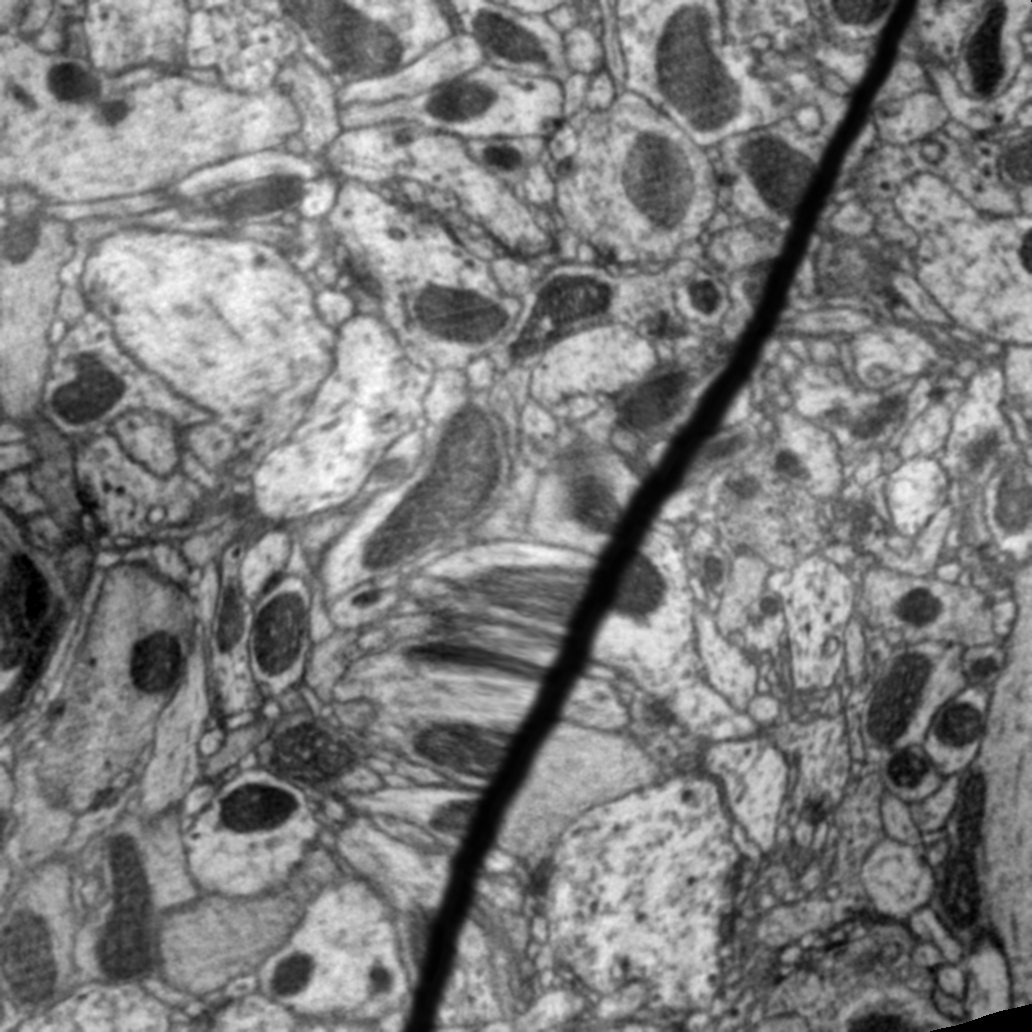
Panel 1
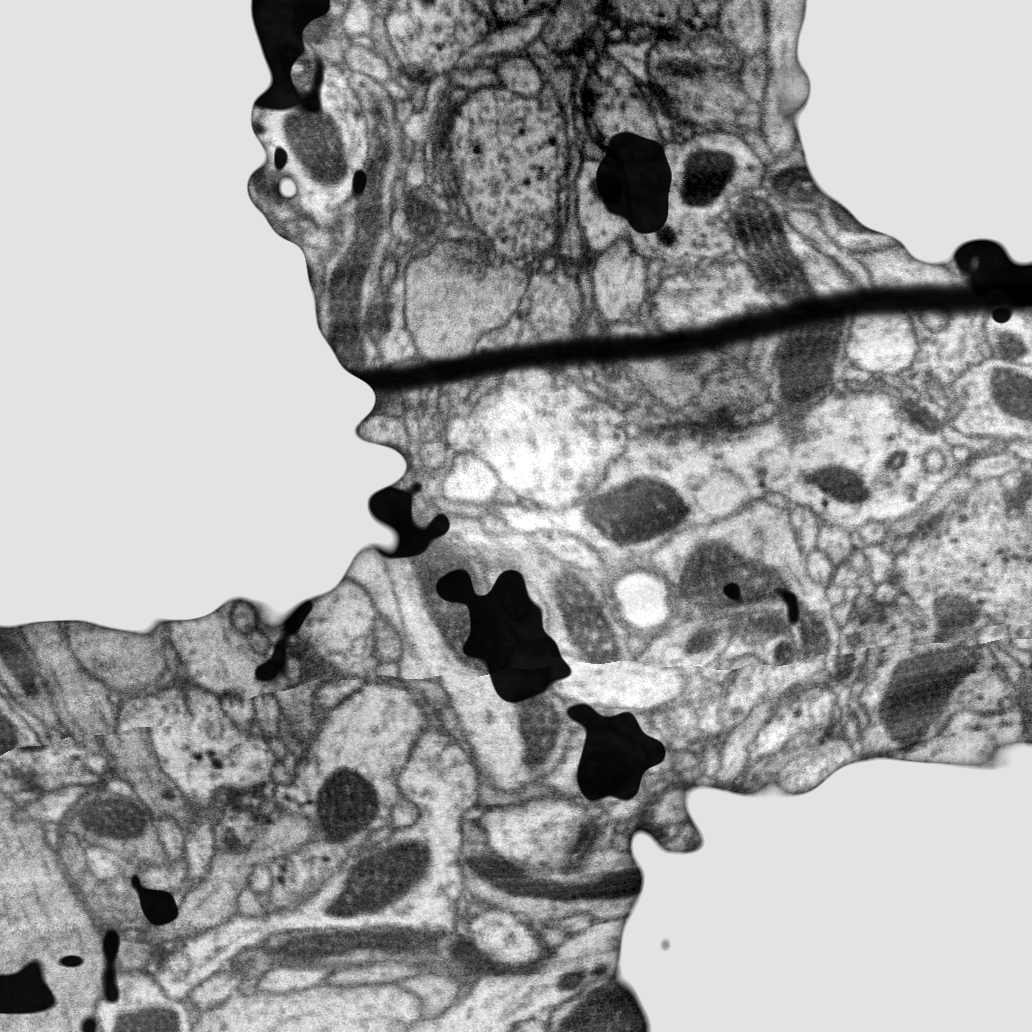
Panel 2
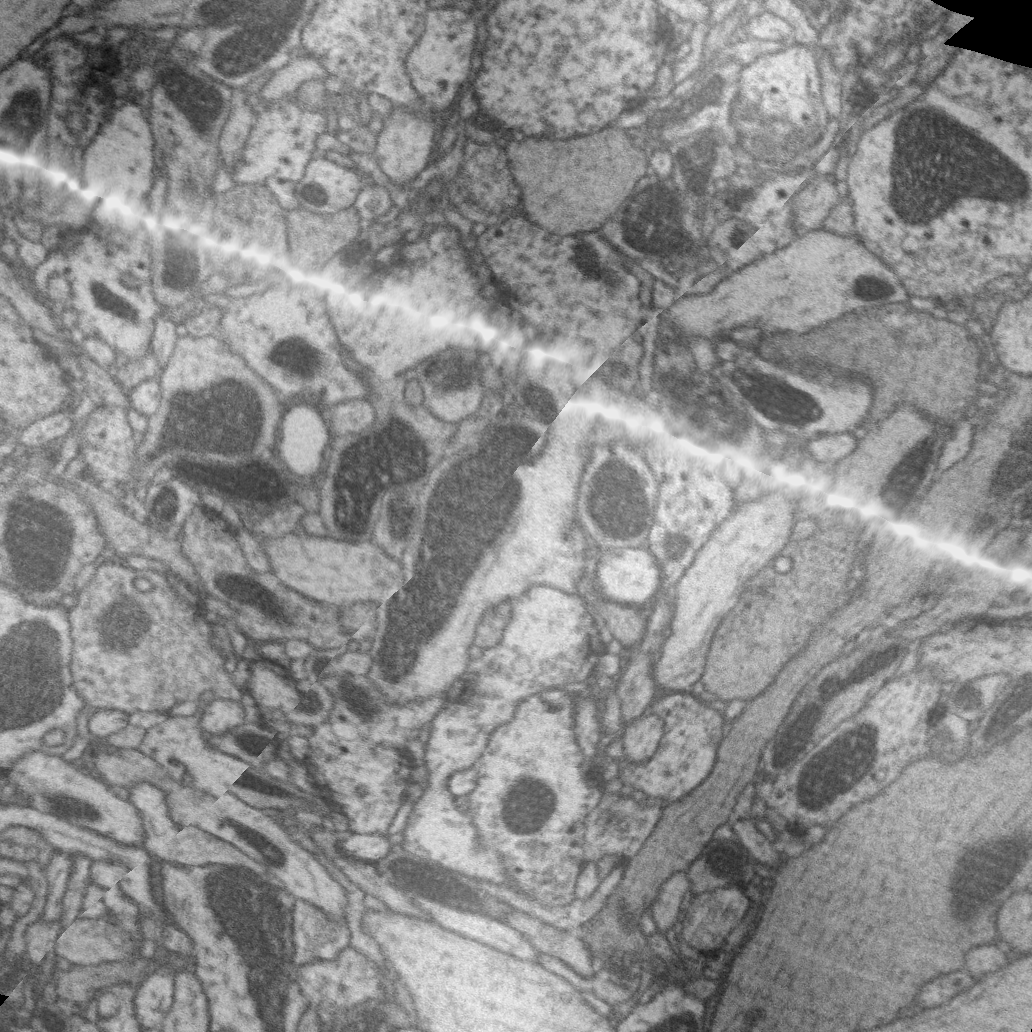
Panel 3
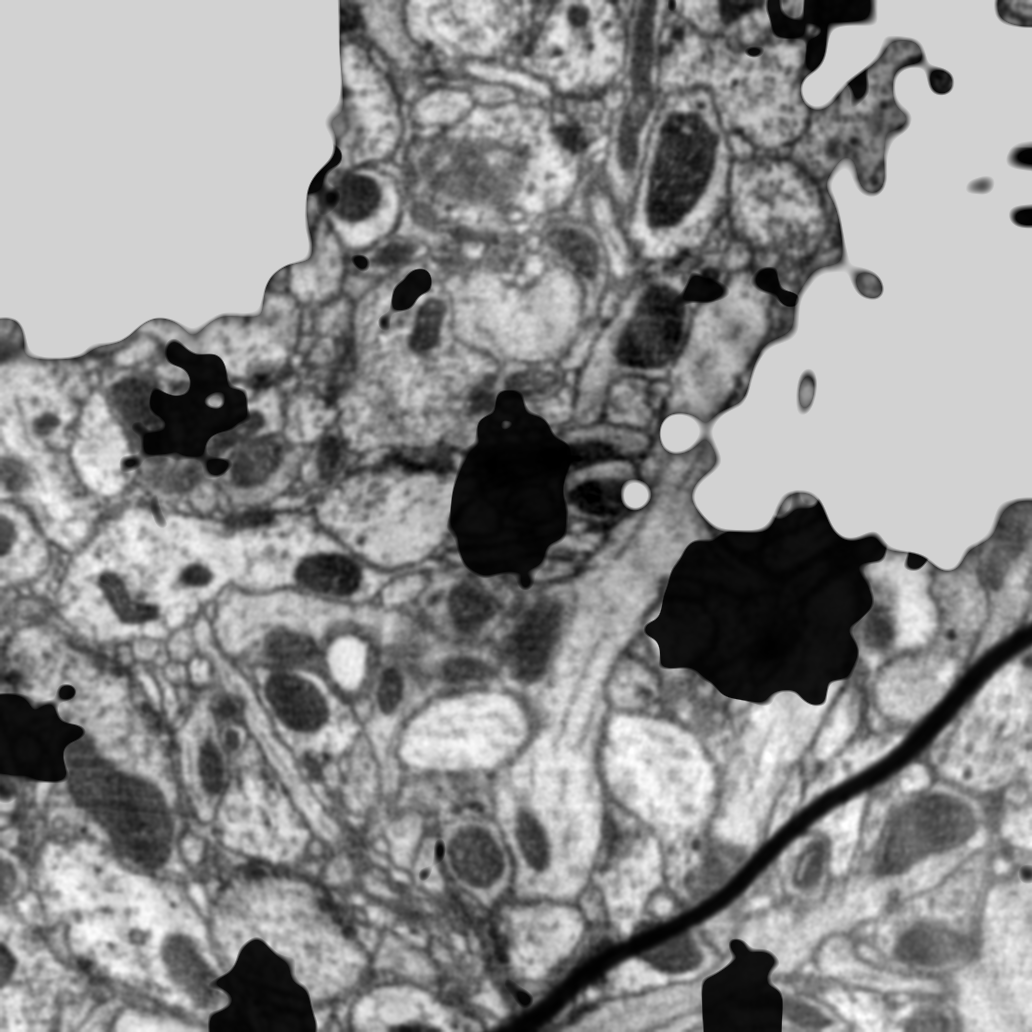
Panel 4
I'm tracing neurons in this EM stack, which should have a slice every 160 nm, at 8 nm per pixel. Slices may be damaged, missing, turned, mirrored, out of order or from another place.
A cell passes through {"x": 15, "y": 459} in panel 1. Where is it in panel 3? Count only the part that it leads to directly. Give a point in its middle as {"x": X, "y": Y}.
{"x": 760, "y": 850}

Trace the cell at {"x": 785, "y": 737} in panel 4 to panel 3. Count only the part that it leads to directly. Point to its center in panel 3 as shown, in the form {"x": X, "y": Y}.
{"x": 741, "y": 547}

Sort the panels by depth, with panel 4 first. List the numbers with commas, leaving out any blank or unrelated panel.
4, 2, 3, 1

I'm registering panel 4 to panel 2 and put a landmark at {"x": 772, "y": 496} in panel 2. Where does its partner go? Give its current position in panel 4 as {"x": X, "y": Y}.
{"x": 216, "y": 591}

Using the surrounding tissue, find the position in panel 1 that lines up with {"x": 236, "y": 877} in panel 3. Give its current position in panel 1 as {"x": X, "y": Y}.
{"x": 397, "y": 64}

